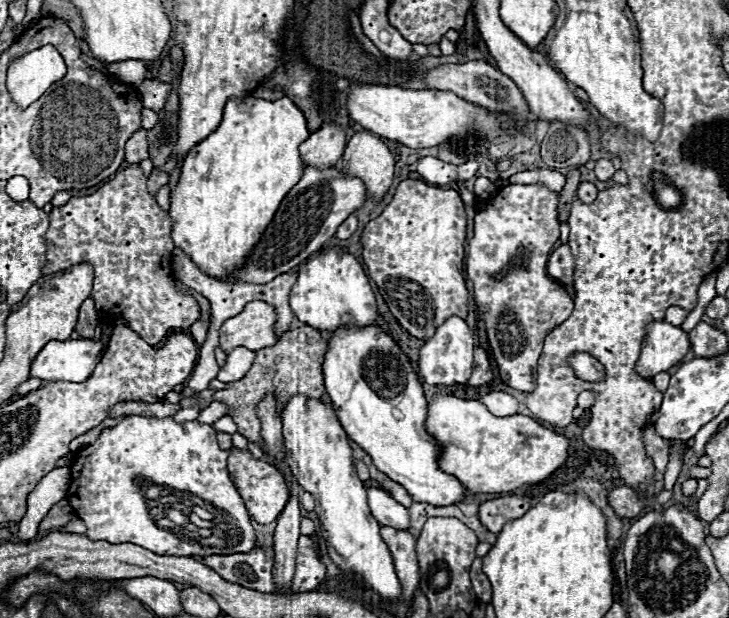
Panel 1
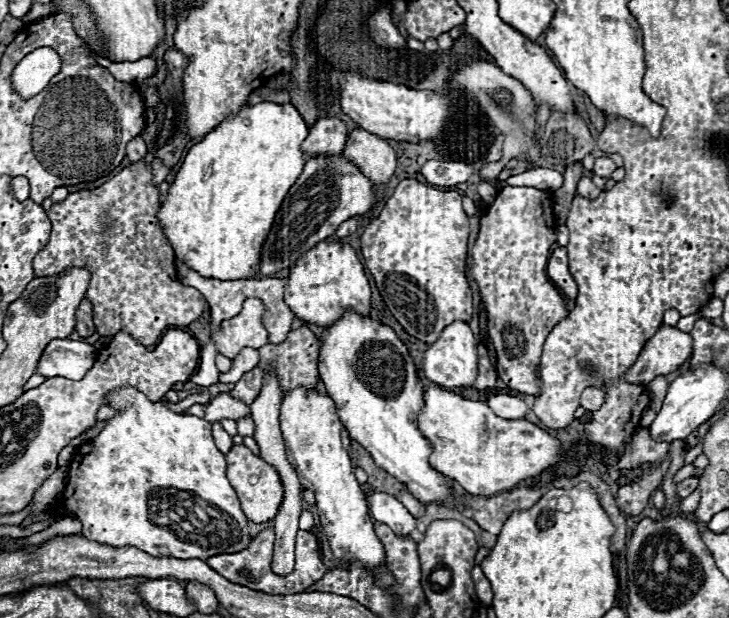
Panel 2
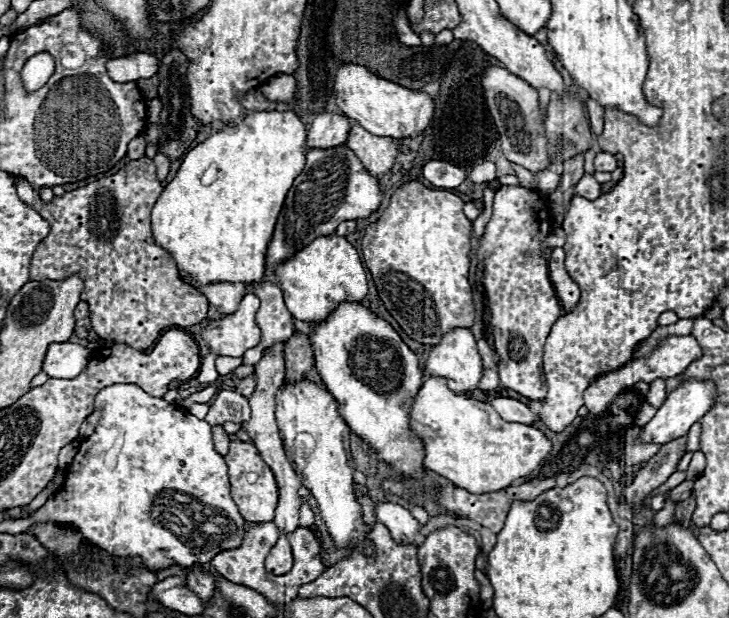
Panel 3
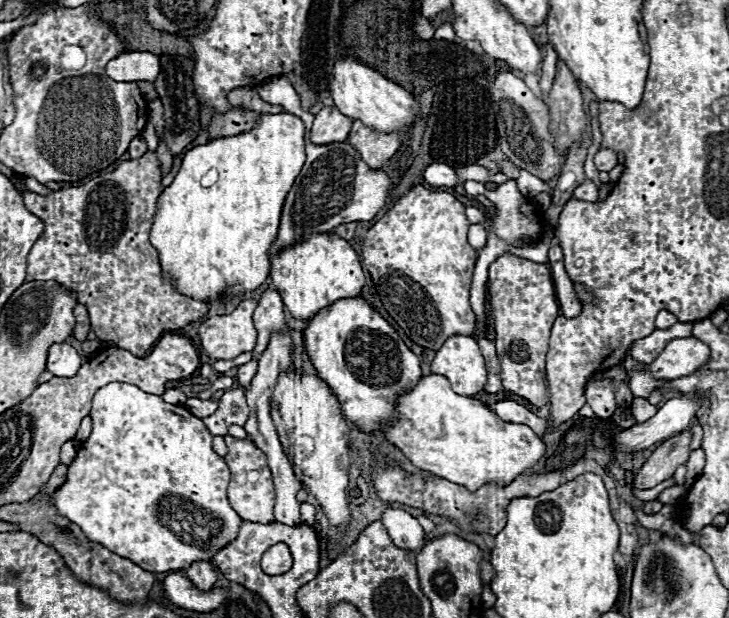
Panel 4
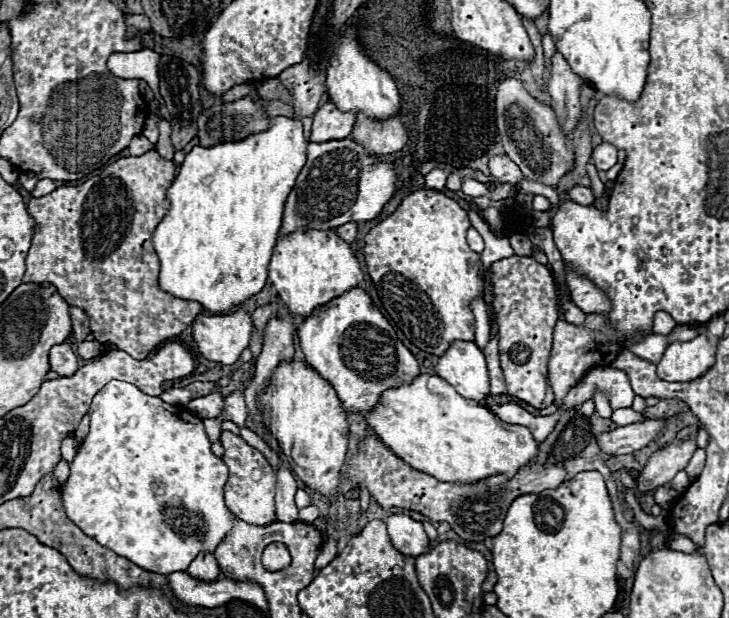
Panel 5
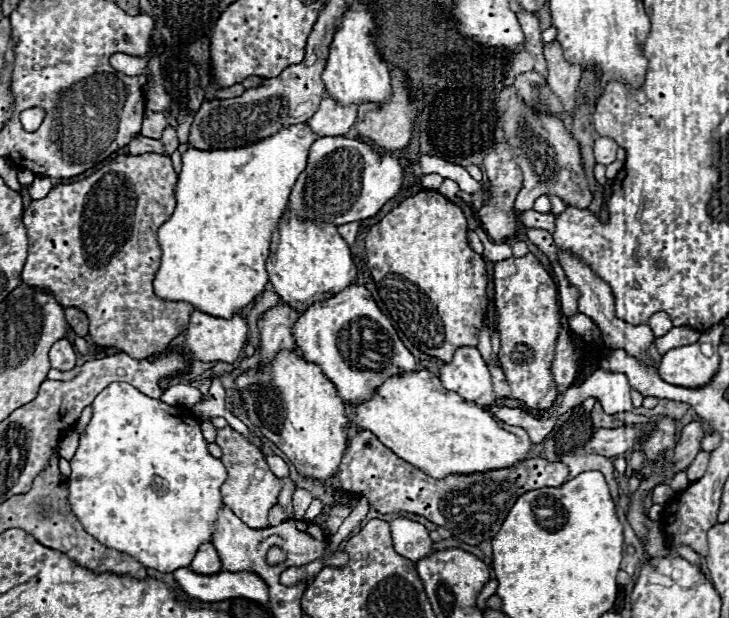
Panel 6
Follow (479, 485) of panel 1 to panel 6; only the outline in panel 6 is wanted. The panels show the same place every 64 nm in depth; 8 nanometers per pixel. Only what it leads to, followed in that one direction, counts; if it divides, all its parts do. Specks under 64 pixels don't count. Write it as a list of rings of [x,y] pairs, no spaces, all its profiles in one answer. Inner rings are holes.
[[[430,370],[388,378],[370,400],[354,404],[354,424],[372,432],[404,462],[434,478],[508,468],[530,452],[530,438],[518,426],[506,426],[486,408],[446,390]]]

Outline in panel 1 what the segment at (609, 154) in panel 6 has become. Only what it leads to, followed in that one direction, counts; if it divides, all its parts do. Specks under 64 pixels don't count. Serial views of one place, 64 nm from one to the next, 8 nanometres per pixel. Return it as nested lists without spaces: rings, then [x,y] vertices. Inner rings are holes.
[[[598,160],[596,162],[596,168],[594,168],[594,174],[596,174],[596,178],[598,180],[610,180],[612,178],[612,174],[614,174],[616,170],[614,170],[614,166],[612,166],[612,162],[610,160]]]

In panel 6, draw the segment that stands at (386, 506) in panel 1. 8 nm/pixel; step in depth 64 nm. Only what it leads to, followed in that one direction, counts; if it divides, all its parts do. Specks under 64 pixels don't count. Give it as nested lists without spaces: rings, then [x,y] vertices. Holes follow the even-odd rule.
[[[396,518],[390,522],[390,528],[394,538],[394,548],[398,550],[398,554],[402,554],[402,558],[418,562],[434,552],[426,526],[406,518]]]

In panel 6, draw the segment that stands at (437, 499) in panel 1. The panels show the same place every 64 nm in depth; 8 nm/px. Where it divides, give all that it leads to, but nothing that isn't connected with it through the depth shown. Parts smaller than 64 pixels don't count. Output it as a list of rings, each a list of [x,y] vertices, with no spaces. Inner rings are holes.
[[[358,284],[348,286],[346,290],[334,294],[332,298],[314,302],[294,324],[294,338],[296,338],[296,346],[302,350],[304,360],[314,362],[322,368],[324,376],[330,378],[338,390],[338,394],[346,400],[346,402],[364,402],[368,400],[374,390],[390,376],[398,376],[404,372],[414,372],[416,370],[416,360],[414,356],[406,350],[406,346],[402,344],[402,340],[398,338],[394,326],[390,324],[390,320],[380,312],[380,308],[376,306],[372,294]]]

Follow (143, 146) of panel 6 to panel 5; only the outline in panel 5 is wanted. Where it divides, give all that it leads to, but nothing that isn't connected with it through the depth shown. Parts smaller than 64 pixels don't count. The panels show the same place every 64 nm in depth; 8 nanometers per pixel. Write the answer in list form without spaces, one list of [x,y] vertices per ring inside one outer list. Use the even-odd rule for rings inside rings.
[[[136,136],[136,138],[130,142],[130,146],[128,146],[128,150],[130,150],[132,156],[142,156],[142,154],[154,150],[154,148],[156,148],[156,146],[154,146],[148,138],[144,138],[144,136]]]

